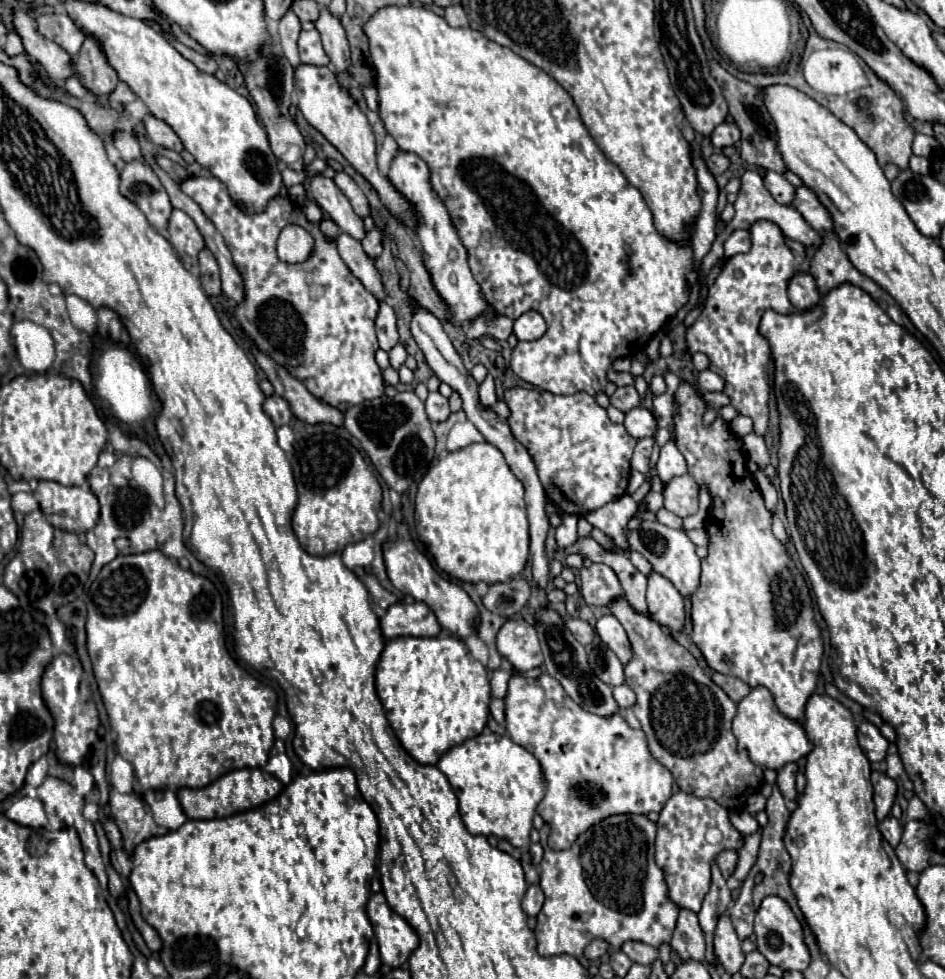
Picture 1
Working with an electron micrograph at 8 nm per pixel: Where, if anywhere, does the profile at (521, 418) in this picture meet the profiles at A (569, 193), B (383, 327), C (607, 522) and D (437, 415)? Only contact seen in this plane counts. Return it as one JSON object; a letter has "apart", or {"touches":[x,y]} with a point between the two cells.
{"A":{"touches":[557,393]},"B":"apart","C":{"touches":[604,504]},"D":"apart"}

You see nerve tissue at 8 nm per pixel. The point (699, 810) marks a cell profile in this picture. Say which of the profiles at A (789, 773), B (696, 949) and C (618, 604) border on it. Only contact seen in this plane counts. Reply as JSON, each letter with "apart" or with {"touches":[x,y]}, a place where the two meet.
{"A":"apart","B":{"touches":[689,908]},"C":{"touches":[706,797]}}

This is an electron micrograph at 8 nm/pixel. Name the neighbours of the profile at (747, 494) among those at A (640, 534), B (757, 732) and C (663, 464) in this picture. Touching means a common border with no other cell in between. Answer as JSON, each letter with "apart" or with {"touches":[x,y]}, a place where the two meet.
{"A":{"touches":[699,578]},"B":{"touches":[776,704]},"C":{"touches":[681,453]}}

